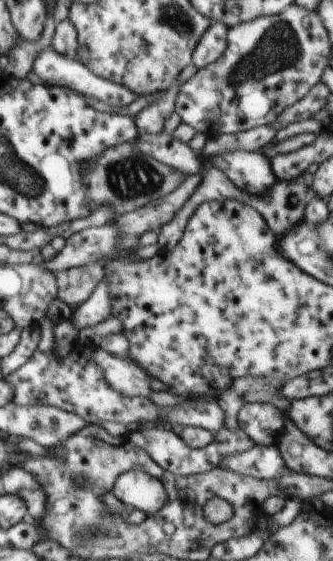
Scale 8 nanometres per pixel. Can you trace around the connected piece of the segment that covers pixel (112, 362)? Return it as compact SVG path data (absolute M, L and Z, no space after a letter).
M100 347L94 349L94 361L104 374L106 383L114 391L128 397L149 397L149 375L129 356L119 358Z

